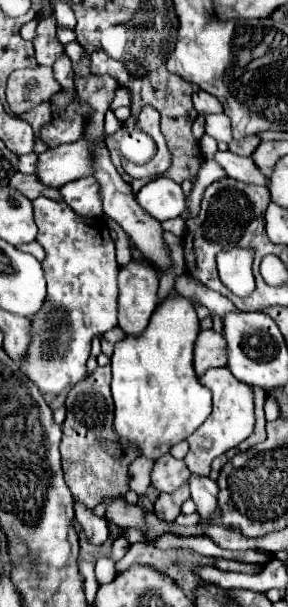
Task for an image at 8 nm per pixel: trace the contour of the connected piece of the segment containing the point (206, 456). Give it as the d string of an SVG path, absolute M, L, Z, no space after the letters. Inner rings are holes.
M220 367L220 369L210 369L200 377L200 383L210 389L212 393L212 413L210 417L186 439L190 445L190 453L186 453L184 463L192 473L198 475L208 475L210 473L210 463L226 453L228 449L236 447L242 443L250 433L254 431L254 391L250 385L238 381L230 369Z

